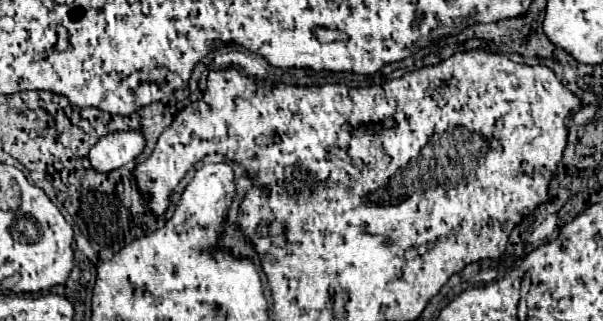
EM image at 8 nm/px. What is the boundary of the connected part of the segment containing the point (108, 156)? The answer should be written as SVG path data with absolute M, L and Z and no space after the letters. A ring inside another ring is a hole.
M122 130L102 136L90 150L90 162L98 172L116 170L128 162L134 162L136 156L144 150L146 140L140 130Z

